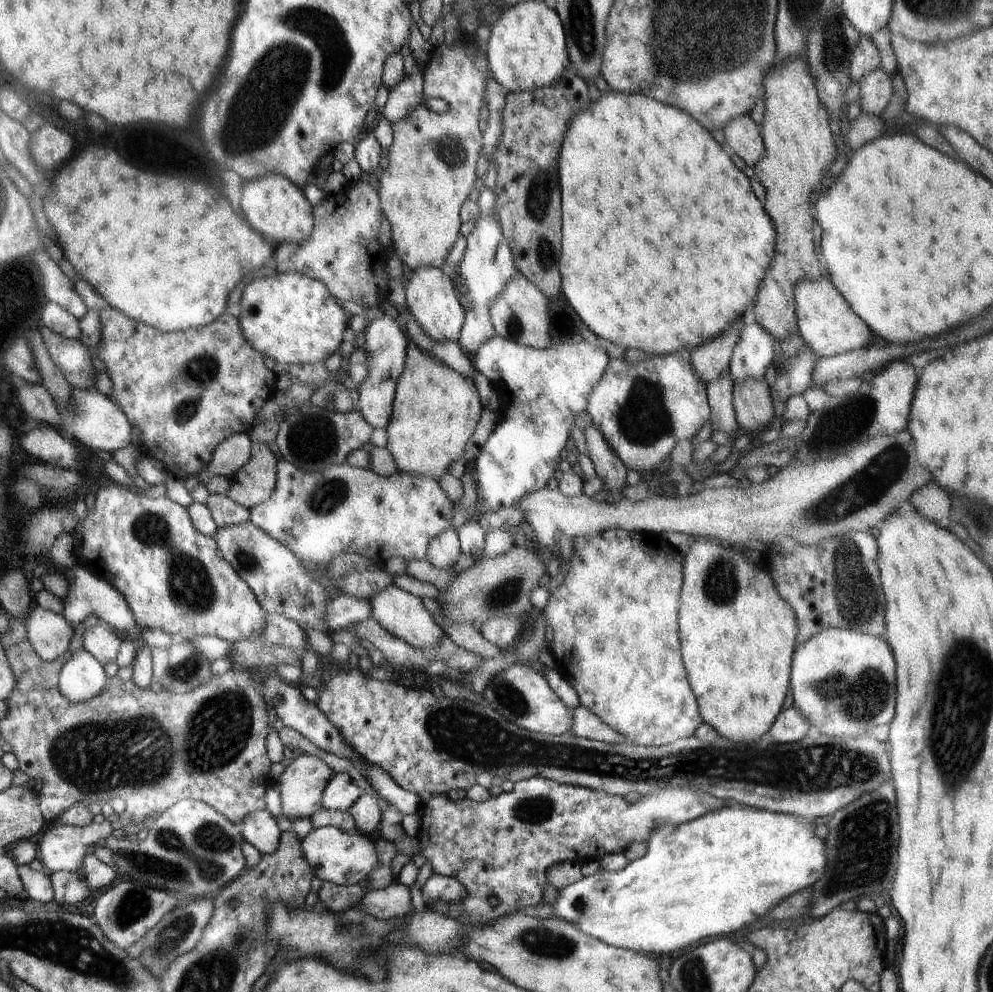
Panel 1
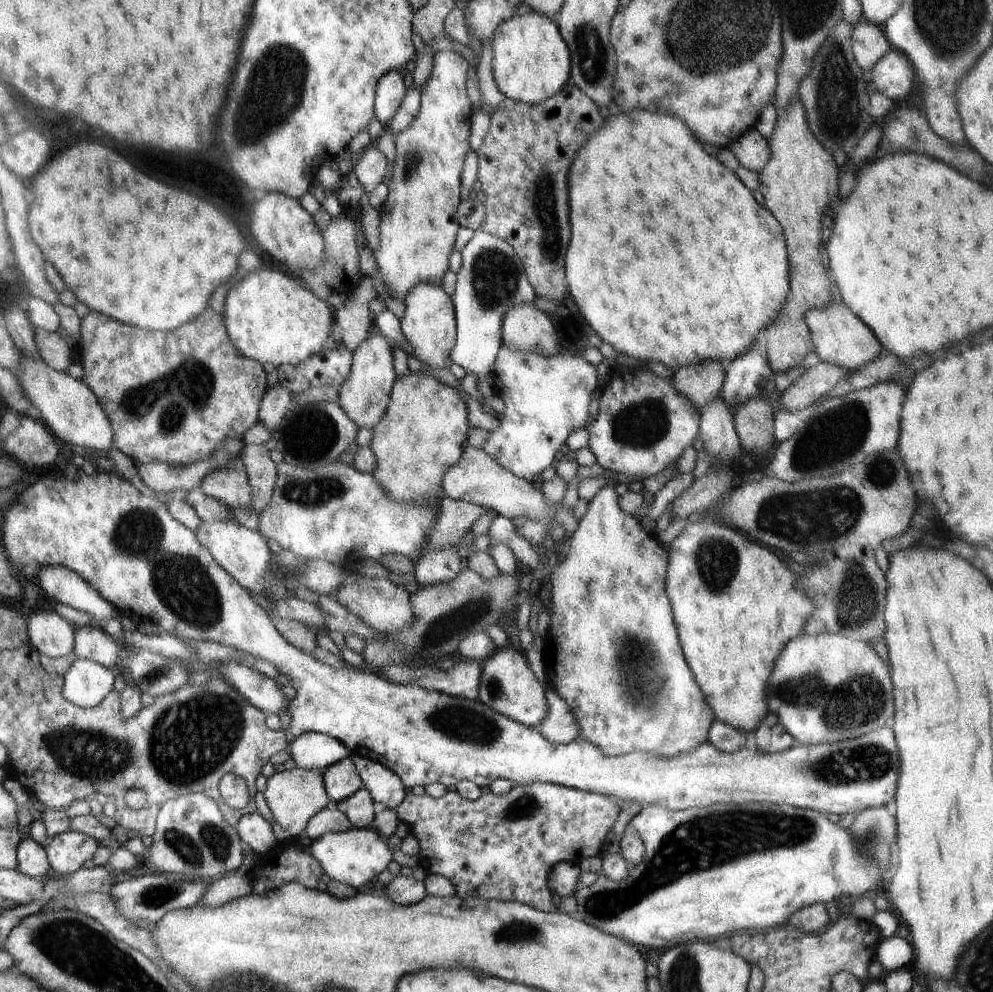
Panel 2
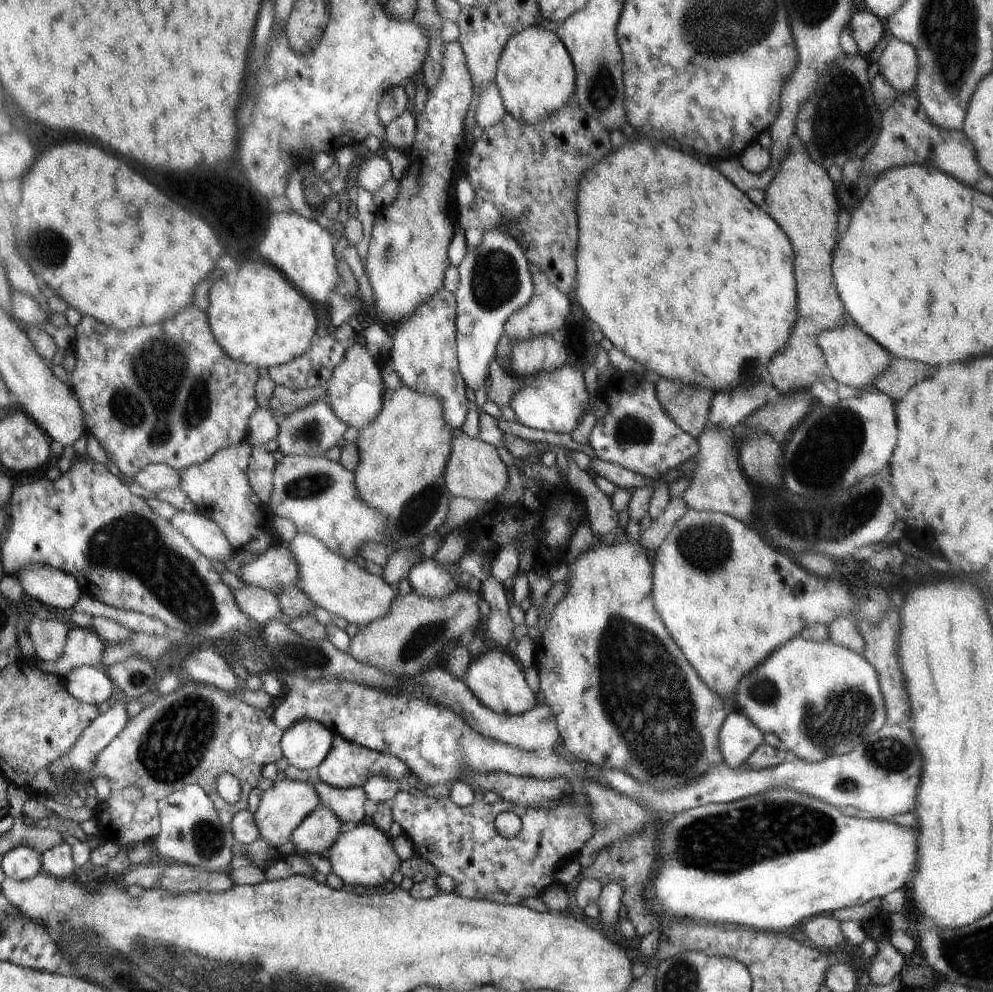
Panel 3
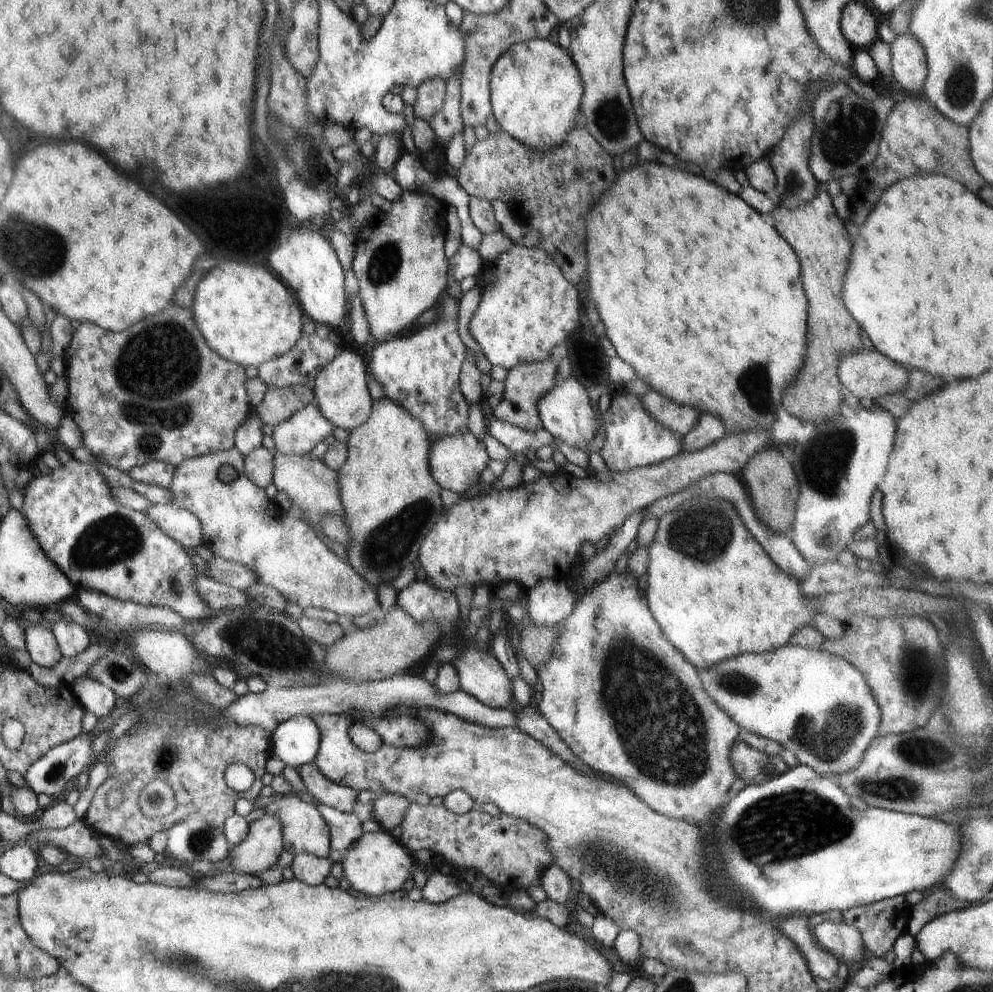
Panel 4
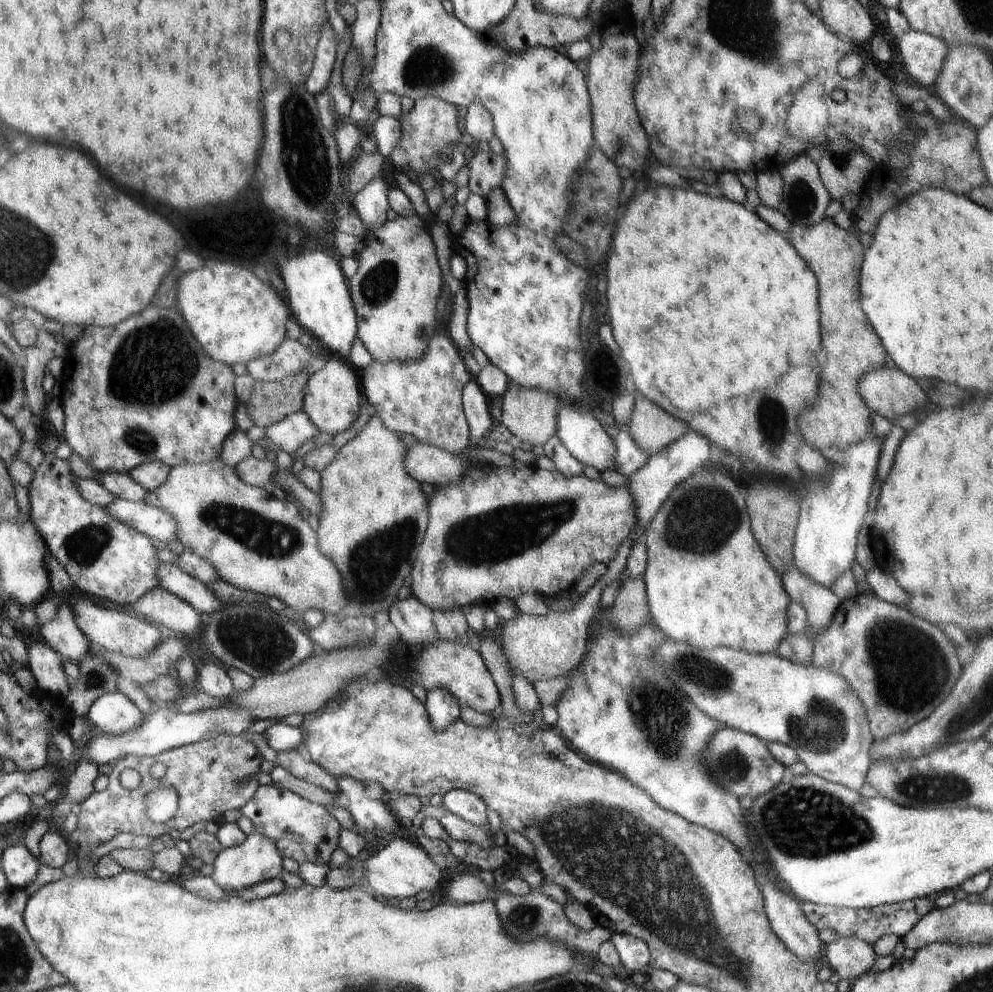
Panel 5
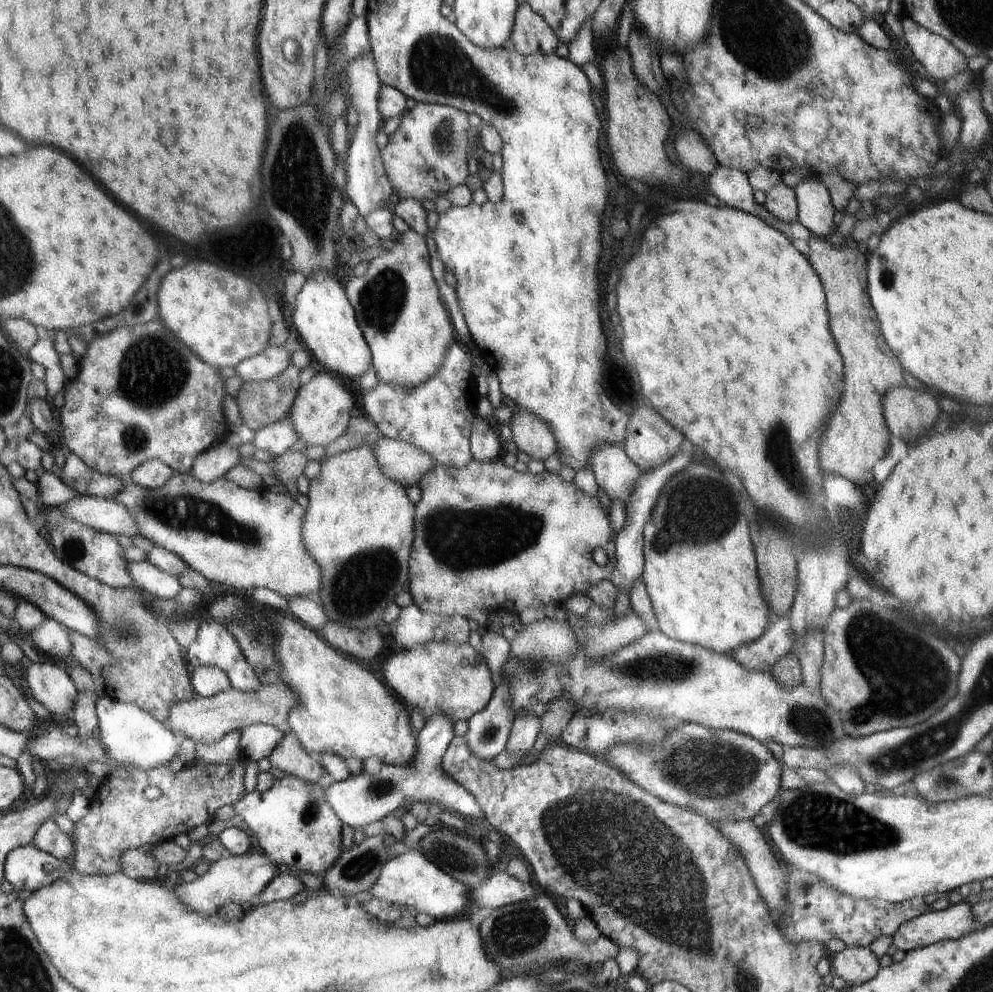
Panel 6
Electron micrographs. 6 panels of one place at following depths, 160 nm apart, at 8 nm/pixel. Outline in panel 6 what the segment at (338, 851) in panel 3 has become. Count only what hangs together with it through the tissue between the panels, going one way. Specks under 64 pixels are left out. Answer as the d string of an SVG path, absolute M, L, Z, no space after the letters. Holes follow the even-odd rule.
M415 847L396 858L389 858L369 891L373 898L386 900L391 906L412 906L418 913L424 912L433 916L436 921L444 921L468 906L468 901L472 901L470 889L463 882L440 870L425 857L422 850Z

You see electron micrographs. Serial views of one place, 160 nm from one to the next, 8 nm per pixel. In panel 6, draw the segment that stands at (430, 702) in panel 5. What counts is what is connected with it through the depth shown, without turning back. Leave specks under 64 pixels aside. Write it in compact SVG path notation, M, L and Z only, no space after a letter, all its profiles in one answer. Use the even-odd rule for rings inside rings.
M445 712L430 717L416 737L413 757L405 765L383 764L378 774L348 775L343 781L334 781L325 788L326 800L343 823L353 829L377 823L396 809L408 807L413 802L438 804L443 810L453 814L464 814L468 818L482 818L483 812L476 799L461 784L449 777L441 767L444 753L455 737L454 721Z

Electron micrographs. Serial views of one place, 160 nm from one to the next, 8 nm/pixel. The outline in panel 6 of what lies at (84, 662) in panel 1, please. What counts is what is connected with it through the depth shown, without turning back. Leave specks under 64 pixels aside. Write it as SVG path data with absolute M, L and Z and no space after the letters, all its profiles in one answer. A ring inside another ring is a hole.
M108 692L100 693L95 704L98 729L96 737L108 752L109 762L124 768L132 764L140 770L152 770L164 764L170 765L176 752L180 750L181 738L164 723L160 723L150 712L138 708L132 702L118 702Z

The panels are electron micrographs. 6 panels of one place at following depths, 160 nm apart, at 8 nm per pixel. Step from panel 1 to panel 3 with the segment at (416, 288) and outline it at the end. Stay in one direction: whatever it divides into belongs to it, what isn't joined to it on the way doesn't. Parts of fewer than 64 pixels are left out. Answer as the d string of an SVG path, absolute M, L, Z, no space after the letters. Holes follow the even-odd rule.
M442 287L429 301L421 304L409 319L399 322L387 362L398 374L402 386L423 395L434 395L440 401L445 423L451 429L462 429L467 419L469 400L457 359L456 311L454 293Z

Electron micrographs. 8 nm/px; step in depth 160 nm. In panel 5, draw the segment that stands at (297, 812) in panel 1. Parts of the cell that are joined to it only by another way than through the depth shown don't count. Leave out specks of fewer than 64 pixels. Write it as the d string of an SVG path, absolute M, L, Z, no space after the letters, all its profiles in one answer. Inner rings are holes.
M254 830L252 834L247 836L246 841L242 842L241 846L222 850L213 863L214 872L212 872L211 878L219 888L228 894L233 893L234 890L248 888L258 882L278 878L278 874L283 870L282 864L283 857L278 852L278 848L274 846L274 842L270 838L266 838L266 834L262 836L260 832Z

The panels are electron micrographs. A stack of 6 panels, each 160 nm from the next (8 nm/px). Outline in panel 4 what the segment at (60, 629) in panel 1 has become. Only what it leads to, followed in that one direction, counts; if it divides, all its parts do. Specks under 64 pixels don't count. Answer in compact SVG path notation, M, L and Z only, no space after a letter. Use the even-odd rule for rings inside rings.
M25 623L26 650L40 667L53 668L63 655L49 625Z

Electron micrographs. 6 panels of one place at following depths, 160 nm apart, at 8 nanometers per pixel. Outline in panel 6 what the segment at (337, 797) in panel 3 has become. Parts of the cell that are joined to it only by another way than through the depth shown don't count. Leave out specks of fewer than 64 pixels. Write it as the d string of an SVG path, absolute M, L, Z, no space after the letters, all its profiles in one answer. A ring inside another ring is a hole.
M288 730L268 755L270 764L284 774L296 775L303 781L330 786L335 780L322 765L299 743L299 738Z

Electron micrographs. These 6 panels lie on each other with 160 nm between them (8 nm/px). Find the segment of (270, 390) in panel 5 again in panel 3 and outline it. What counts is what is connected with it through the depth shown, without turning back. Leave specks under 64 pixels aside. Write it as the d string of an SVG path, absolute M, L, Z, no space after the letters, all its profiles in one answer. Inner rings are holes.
M276 385L269 401L269 409L278 419L280 415L291 415L316 401L328 402L326 389L310 387L295 391L282 385Z

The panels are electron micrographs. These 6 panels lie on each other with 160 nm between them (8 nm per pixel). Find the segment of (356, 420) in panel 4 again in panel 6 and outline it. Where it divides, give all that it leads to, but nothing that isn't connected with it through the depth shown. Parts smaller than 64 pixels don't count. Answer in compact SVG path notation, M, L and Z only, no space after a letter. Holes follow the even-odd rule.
M322 370L313 374L312 380L300 387L297 397L290 407L288 418L291 420L297 438L307 446L326 446L329 442L342 436L354 415L353 387L346 384L344 378L333 372Z

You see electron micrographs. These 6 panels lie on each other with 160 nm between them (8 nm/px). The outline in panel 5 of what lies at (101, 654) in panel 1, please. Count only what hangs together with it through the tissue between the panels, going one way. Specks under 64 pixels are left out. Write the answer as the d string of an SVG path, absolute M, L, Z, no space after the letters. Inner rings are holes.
M60 599L56 602L59 607L57 616L39 627L40 634L62 658L80 663L88 655L90 641L78 628L69 601Z

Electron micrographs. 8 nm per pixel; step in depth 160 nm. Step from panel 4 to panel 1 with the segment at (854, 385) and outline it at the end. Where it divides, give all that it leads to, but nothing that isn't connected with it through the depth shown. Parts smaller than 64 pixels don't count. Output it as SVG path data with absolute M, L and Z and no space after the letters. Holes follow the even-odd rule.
M829 278L799 282L794 289L795 315L799 334L819 358L831 357L867 347L873 332L850 308Z

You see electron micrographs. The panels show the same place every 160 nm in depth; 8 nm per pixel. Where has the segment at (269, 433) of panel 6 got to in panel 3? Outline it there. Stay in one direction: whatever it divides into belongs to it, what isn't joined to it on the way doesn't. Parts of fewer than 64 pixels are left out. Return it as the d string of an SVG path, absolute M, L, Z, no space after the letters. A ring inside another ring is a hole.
M324 401L310 403L288 416L280 415L277 423L279 424L279 433L275 440L278 442L278 449L283 456L325 456L326 452L336 445L338 440L342 440L346 428L349 427L338 420L329 403Z

